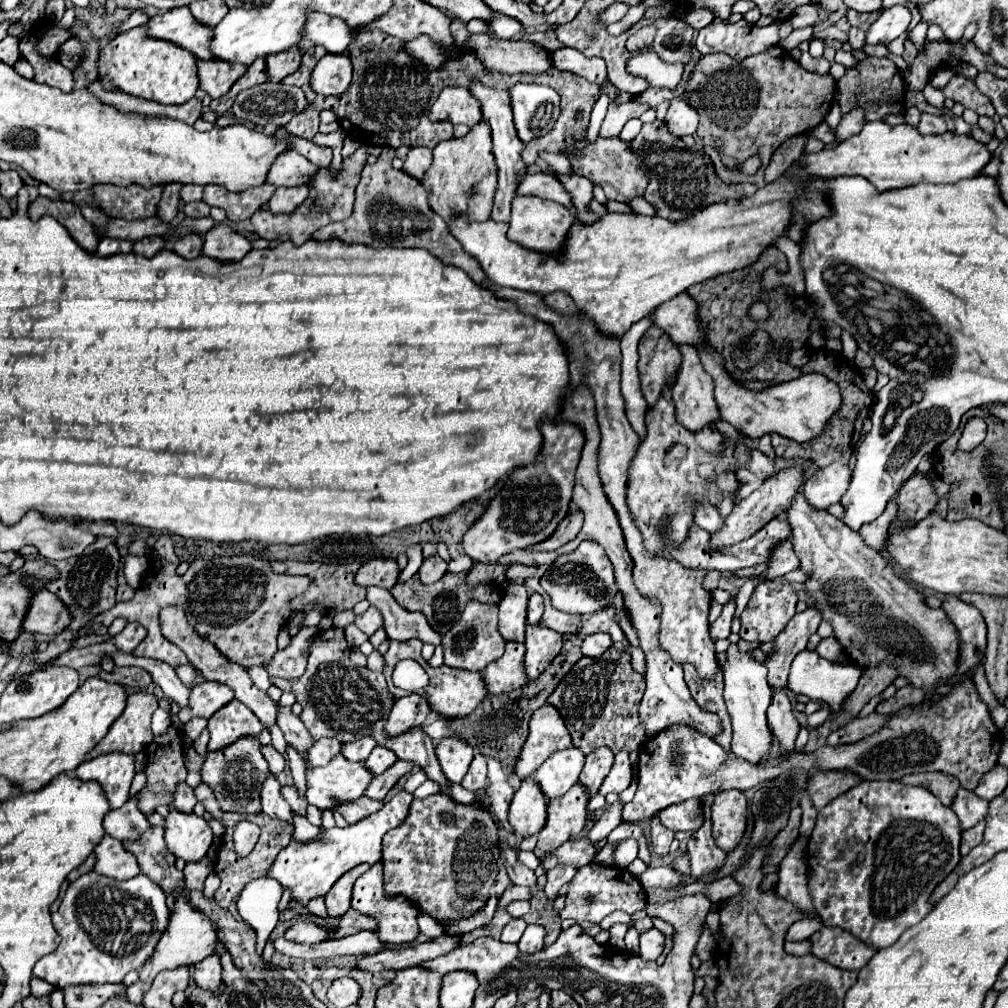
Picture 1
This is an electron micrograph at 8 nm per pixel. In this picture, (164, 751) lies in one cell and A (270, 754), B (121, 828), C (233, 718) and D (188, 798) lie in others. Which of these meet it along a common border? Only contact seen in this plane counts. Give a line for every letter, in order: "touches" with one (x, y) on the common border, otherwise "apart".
A: apart
B: touches (138, 807)
C: apart
D: touches (175, 789)

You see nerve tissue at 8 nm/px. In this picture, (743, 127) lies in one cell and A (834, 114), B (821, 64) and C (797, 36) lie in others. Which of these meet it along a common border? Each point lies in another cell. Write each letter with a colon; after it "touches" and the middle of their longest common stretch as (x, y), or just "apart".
A: touches (828, 111)
B: touches (810, 71)
C: touches (783, 48)

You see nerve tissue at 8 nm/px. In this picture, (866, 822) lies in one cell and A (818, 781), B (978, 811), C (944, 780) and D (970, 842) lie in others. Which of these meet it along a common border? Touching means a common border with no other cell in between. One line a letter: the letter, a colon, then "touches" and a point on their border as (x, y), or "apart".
A: touches (840, 795)
B: touches (956, 817)
C: touches (926, 789)
D: touches (959, 844)

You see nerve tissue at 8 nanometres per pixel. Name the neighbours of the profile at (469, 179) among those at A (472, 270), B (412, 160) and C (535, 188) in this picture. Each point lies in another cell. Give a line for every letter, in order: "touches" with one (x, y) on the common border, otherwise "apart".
A: touches (429, 205)
B: touches (430, 165)
C: apart

